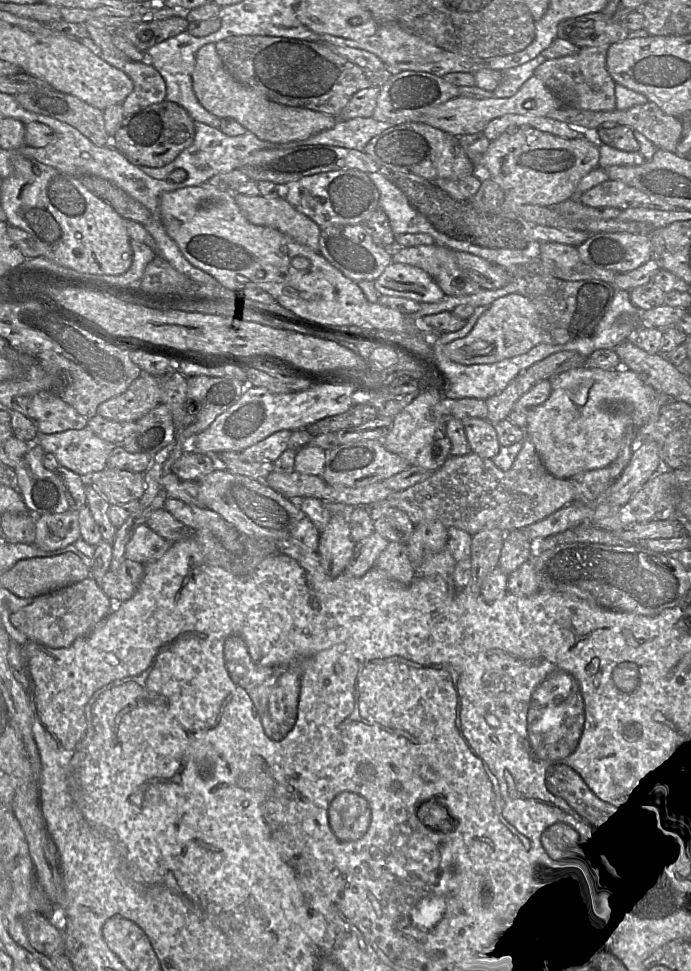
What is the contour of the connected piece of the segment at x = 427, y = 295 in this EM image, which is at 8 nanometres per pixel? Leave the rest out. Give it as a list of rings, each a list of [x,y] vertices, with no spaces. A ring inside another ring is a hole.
[[[391,262],[373,283],[379,295],[403,297],[419,303],[438,302],[444,296],[428,273],[409,264]]]

